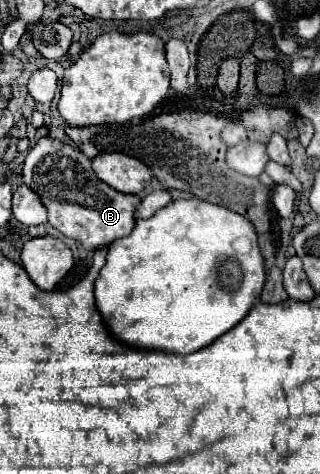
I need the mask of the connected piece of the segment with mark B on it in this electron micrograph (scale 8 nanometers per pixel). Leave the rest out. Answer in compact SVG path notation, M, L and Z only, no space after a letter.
M43 136L29 150L23 168L23 182L41 196L49 214L49 224L63 236L79 240L87 250L97 250L113 240L125 238L135 226L133 214L141 200L131 194L115 192L111 186L101 182L91 168L91 160L81 150L63 144L57 138Z

